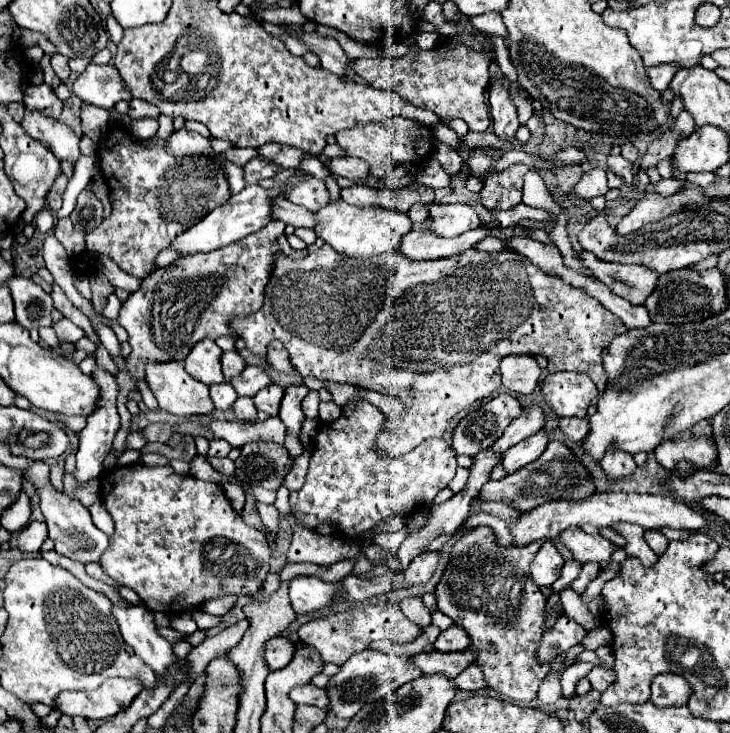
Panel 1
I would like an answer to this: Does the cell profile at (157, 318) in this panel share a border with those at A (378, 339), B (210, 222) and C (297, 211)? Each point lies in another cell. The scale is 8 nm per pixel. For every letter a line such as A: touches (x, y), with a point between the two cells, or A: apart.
A: touches (263, 299)
B: touches (228, 244)
C: touches (280, 221)

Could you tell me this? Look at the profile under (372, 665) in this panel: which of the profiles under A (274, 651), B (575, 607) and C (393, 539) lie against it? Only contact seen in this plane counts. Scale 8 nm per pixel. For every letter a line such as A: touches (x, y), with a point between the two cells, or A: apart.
A: apart
B: apart
C: apart

